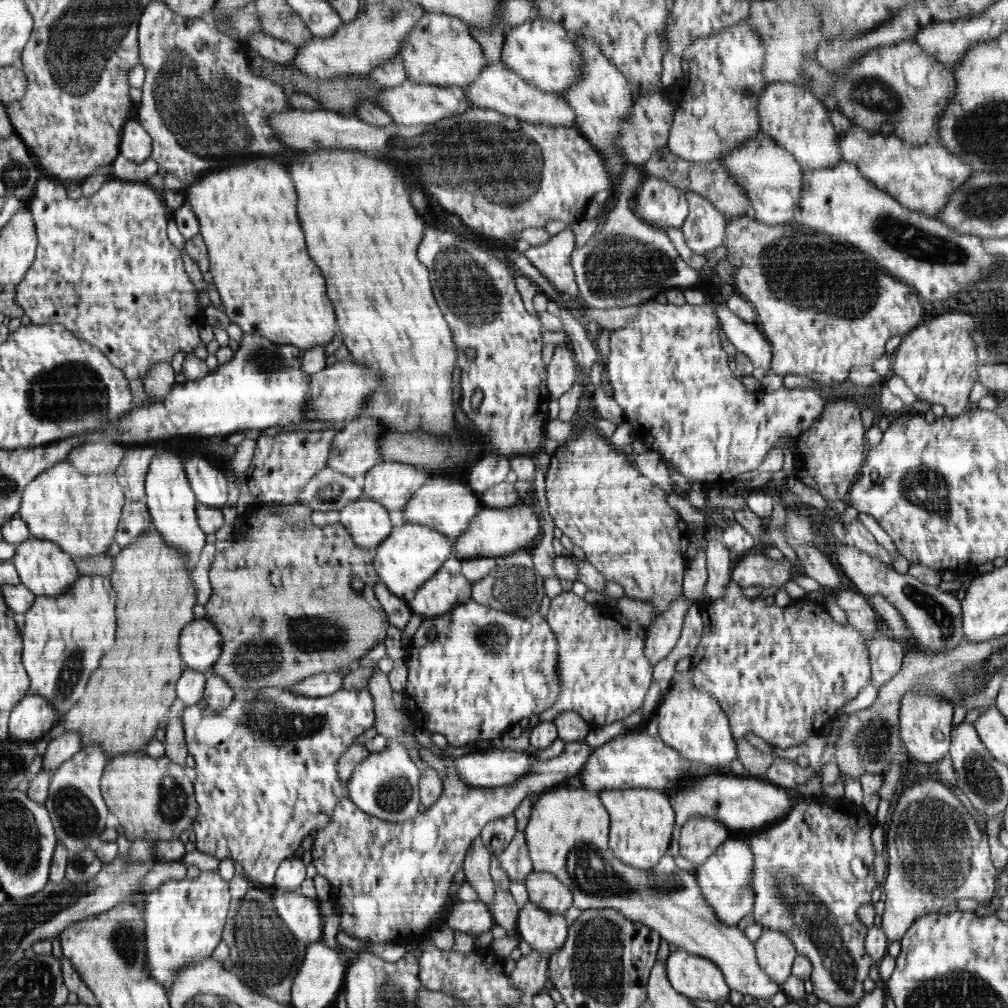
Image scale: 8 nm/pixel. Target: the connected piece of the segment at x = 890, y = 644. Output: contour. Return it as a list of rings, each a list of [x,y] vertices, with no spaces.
[[[880,629],[876,637],[866,637],[865,642],[871,669],[871,684],[880,689],[901,669],[905,656],[904,648]]]

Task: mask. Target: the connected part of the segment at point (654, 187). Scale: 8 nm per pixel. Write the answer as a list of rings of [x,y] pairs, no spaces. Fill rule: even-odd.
[[[650,178],[640,183],[640,188],[633,198],[639,218],[656,229],[680,229],[688,217],[688,208],[680,208],[687,196],[668,182]],[[644,206],[652,208],[644,208]]]

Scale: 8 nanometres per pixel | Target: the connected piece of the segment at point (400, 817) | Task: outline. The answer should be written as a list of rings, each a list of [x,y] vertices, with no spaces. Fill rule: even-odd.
[[[387,738],[386,747],[380,752],[371,752],[366,760],[358,763],[347,781],[349,798],[366,814],[386,819],[388,822],[409,821],[418,814],[418,780],[420,769],[410,758],[406,747],[394,739]]]

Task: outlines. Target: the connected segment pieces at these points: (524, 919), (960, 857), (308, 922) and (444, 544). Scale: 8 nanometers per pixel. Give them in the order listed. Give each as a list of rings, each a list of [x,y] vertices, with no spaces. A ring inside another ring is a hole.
[[[527,902],[518,910],[518,931],[533,950],[554,955],[569,938],[568,922],[564,915],[551,913]]]
[[[928,777],[907,781],[889,812],[886,828],[888,876],[882,931],[889,943],[902,940],[910,926],[928,913],[938,913],[942,906],[958,902],[960,898],[974,898],[992,904],[996,900],[998,870],[994,866],[987,832],[982,832],[976,821],[956,796],[940,781]]]
[[[281,889],[274,892],[273,902],[278,916],[298,940],[309,944],[322,936],[320,904],[316,904],[316,900],[310,900],[300,892]]]
[[[406,524],[395,526],[386,539],[376,547],[374,568],[378,572],[378,578],[384,583],[392,594],[408,599],[420,589],[426,581],[434,577],[436,570],[442,566],[442,562],[450,556],[452,542],[450,537],[440,532],[422,526],[422,524]]]

